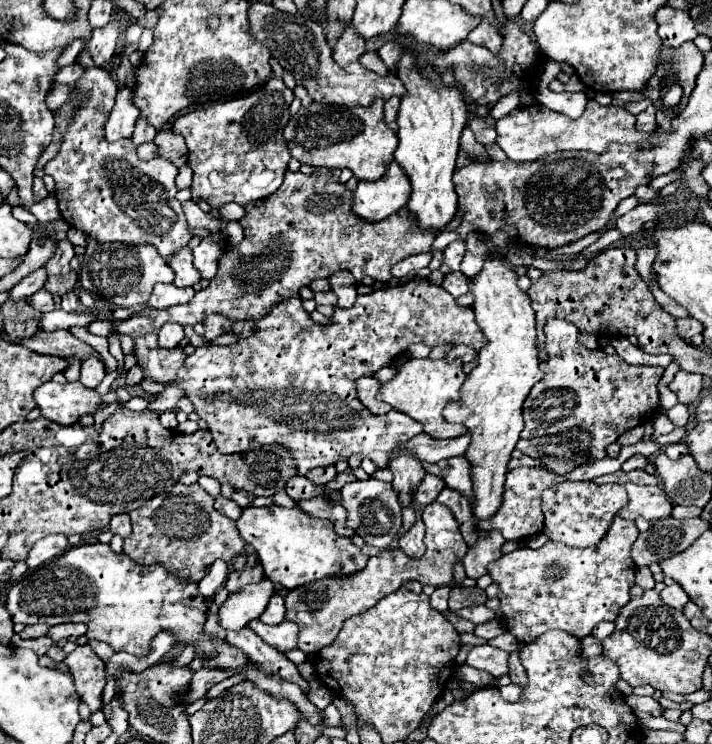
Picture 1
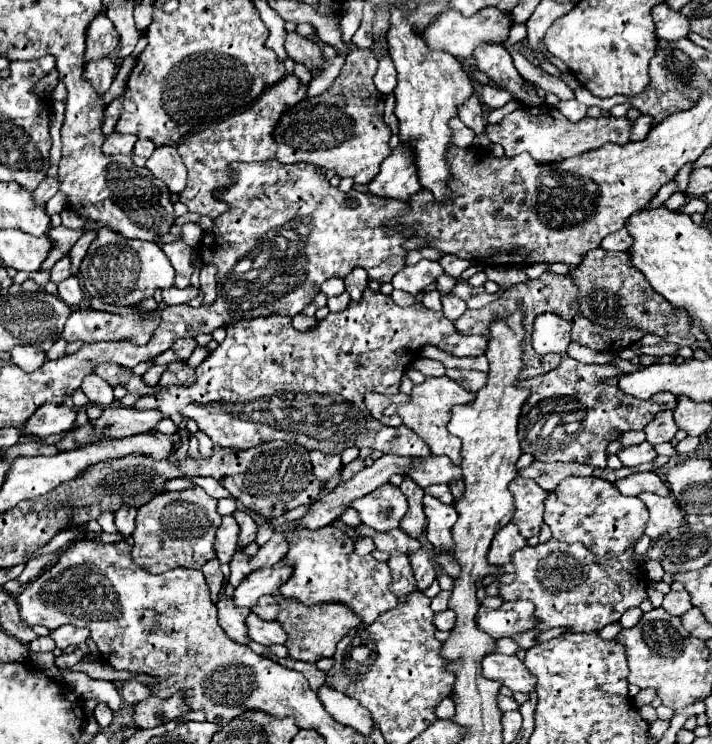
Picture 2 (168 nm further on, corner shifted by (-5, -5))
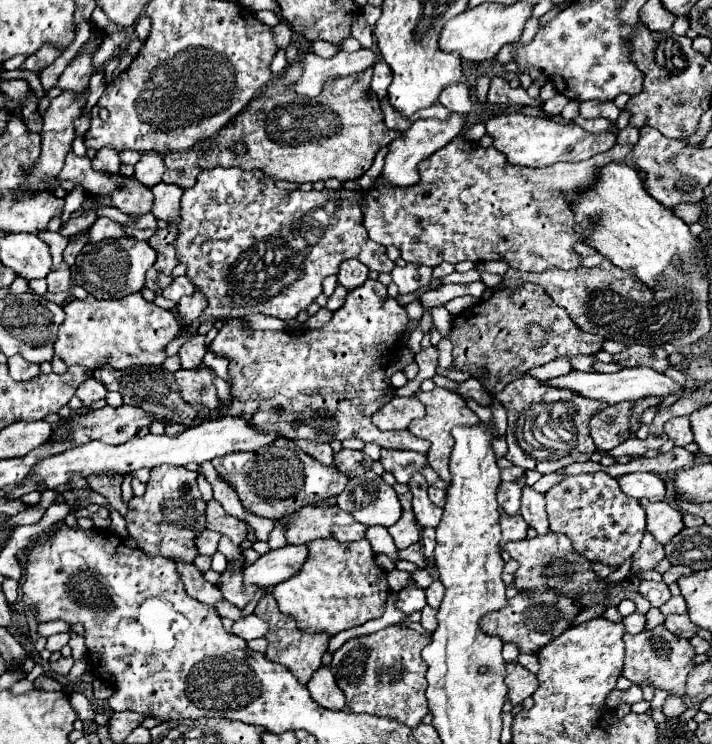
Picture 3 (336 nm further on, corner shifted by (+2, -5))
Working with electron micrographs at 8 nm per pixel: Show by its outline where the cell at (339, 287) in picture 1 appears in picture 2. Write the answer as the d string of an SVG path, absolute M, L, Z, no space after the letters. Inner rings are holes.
M353 268L353 272L345 276L345 288L351 294L353 302L361 300L361 294L367 288L367 282L369 282L369 278L367 278L367 272L363 268Z

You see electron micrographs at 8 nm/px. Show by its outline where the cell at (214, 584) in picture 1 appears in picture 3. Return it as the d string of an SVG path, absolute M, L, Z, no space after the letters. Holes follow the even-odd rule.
M204 530L202 536L198 536L198 552L204 556L212 556L218 550L220 534L214 530Z

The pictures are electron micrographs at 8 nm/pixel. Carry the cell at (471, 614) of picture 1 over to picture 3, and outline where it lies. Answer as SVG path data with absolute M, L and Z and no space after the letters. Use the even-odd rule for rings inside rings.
M516 594L506 608L498 612L490 612L480 620L482 632L492 632L494 636L502 638L504 642L516 642L520 646L520 652L534 654L538 648L546 646L550 640L562 634L562 630L570 628L570 622L578 614L578 608L574 608L574 600L566 600L566 596L522 596Z

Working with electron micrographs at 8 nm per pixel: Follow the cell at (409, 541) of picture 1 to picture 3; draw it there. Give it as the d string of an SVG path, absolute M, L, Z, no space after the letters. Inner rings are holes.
M412 578L410 586L406 586L404 590L398 592L398 600L396 600L396 606L404 612L404 614L412 614L412 612L418 612L426 606L426 594L424 594L424 588L420 588L416 584L416 580Z

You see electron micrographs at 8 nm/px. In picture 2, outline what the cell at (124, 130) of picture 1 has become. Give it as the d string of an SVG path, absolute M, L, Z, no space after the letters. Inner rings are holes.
M111 134L105 144L101 146L101 150L107 152L107 156L113 156L113 154L125 154L125 156L131 156L133 154L133 146L135 146L137 138L135 136L121 136L121 134Z

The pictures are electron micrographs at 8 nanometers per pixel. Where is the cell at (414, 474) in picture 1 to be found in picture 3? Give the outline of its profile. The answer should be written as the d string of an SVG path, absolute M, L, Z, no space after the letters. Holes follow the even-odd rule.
M410 492L400 496L400 504L402 504L402 518L394 526L390 526L388 532L394 538L396 548L406 548L420 540L420 526L412 512L412 494Z

